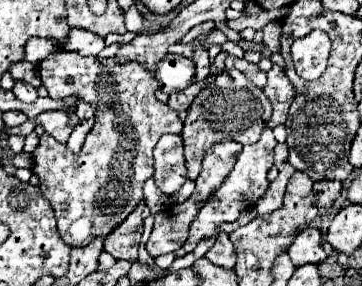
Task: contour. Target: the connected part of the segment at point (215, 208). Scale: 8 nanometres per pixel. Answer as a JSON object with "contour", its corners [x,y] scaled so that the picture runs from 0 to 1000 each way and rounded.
{"contour":[[[735,444],[724,458],[724,479],[713,500],[702,507],[674,507],[657,563],[652,563],[652,584],[641,591],[641,605],[630,612],[630,626],[613,640],[613,654],[586,682],[586,696],[575,696],[575,710],[552,731],[547,759],[530,773],[525,787],[525,829],[519,843],[508,850],[508,871],[514,885],[536,878],[541,857],[564,836],[564,829],[580,829],[602,787],[624,780],[624,773],[652,773],[663,759],[663,745],[685,724],[702,724],[707,703],[735,675],[740,661],[740,626],[735,626],[735,605],[740,591],[751,584],[757,570],[757,514],[762,514],[762,486],[751,472],[751,451]]]}

